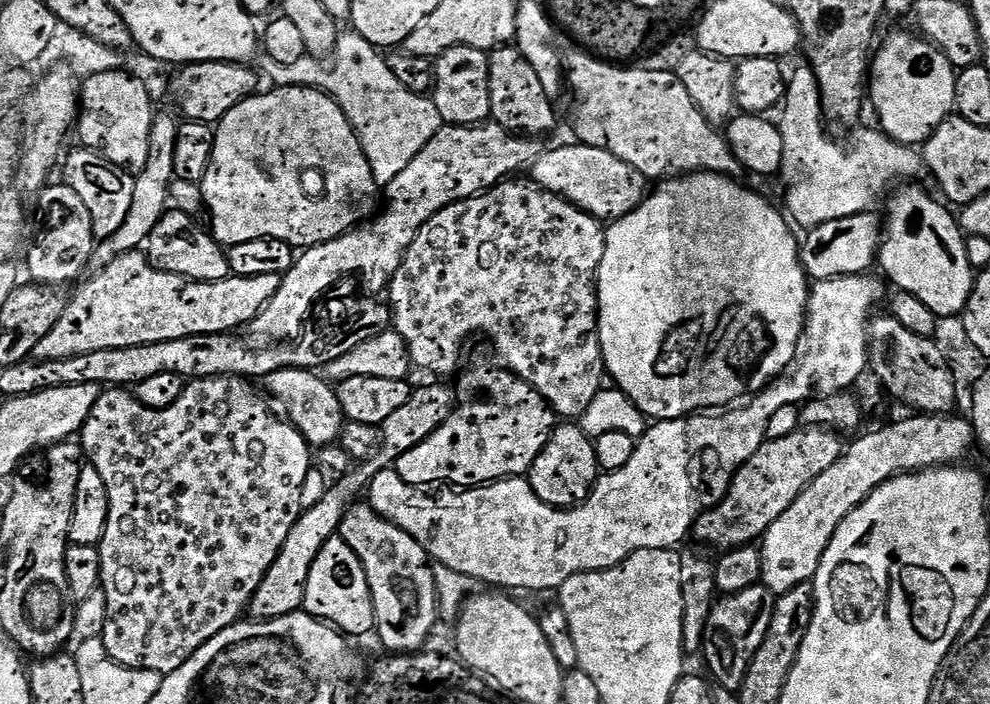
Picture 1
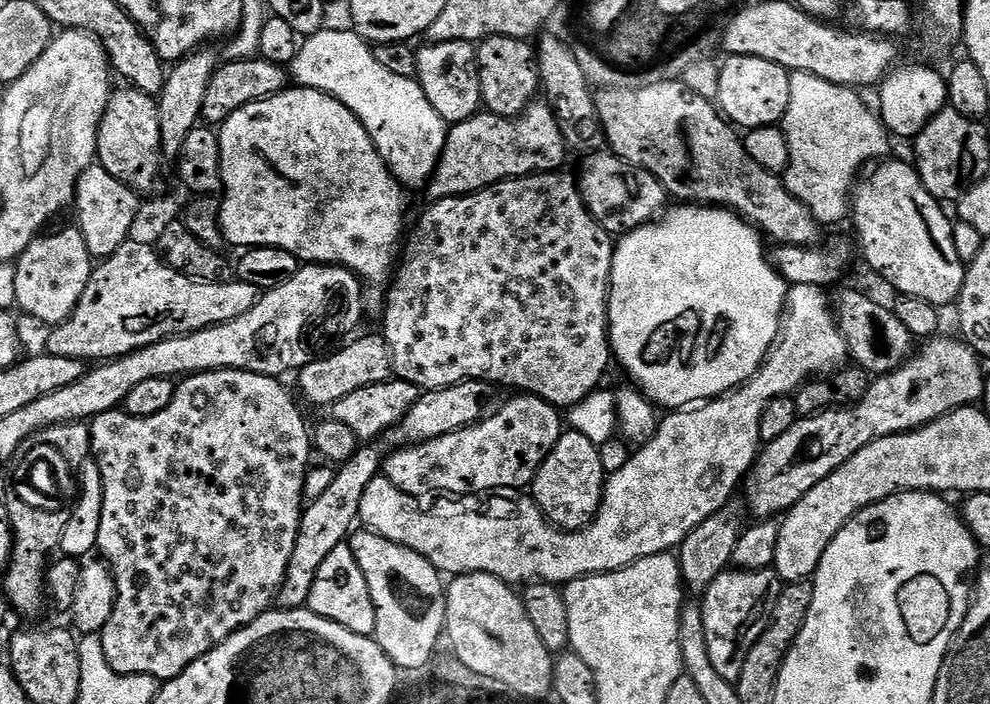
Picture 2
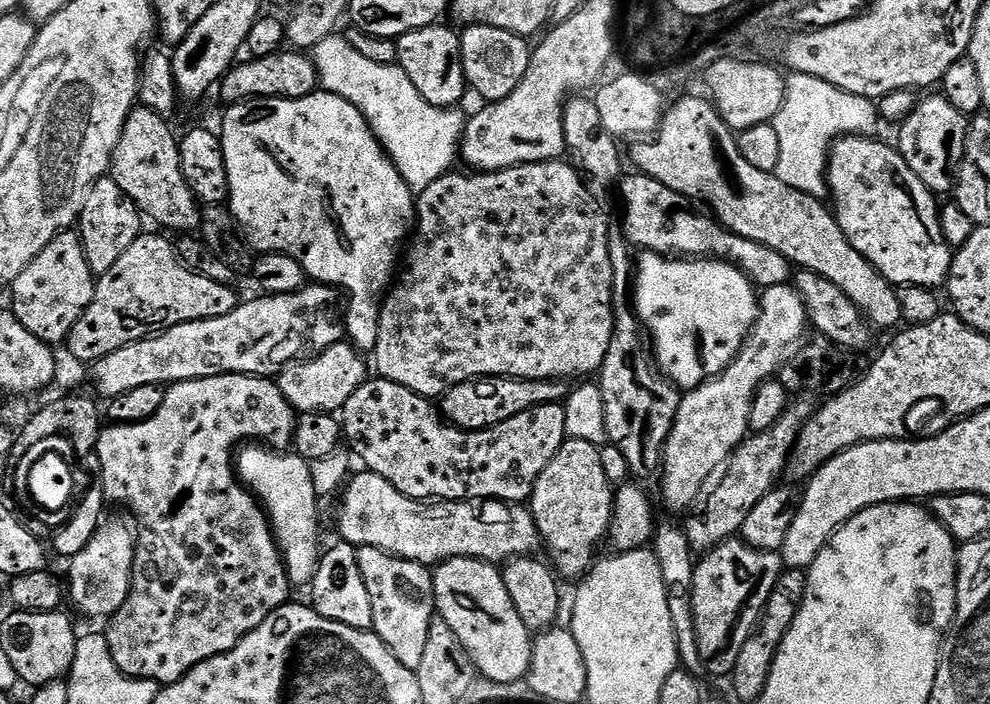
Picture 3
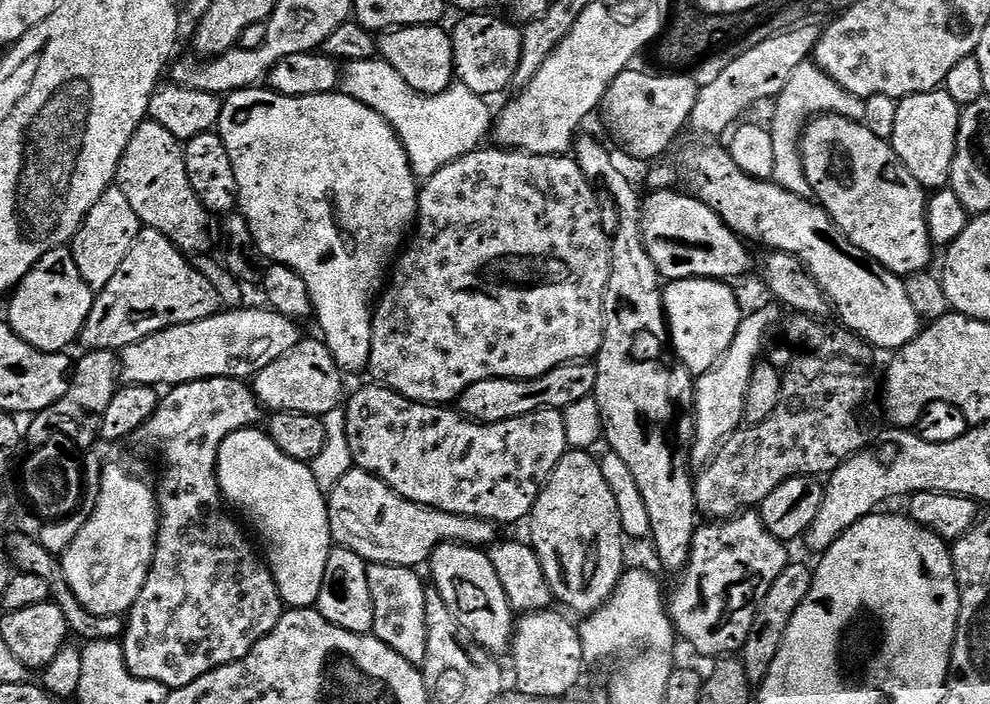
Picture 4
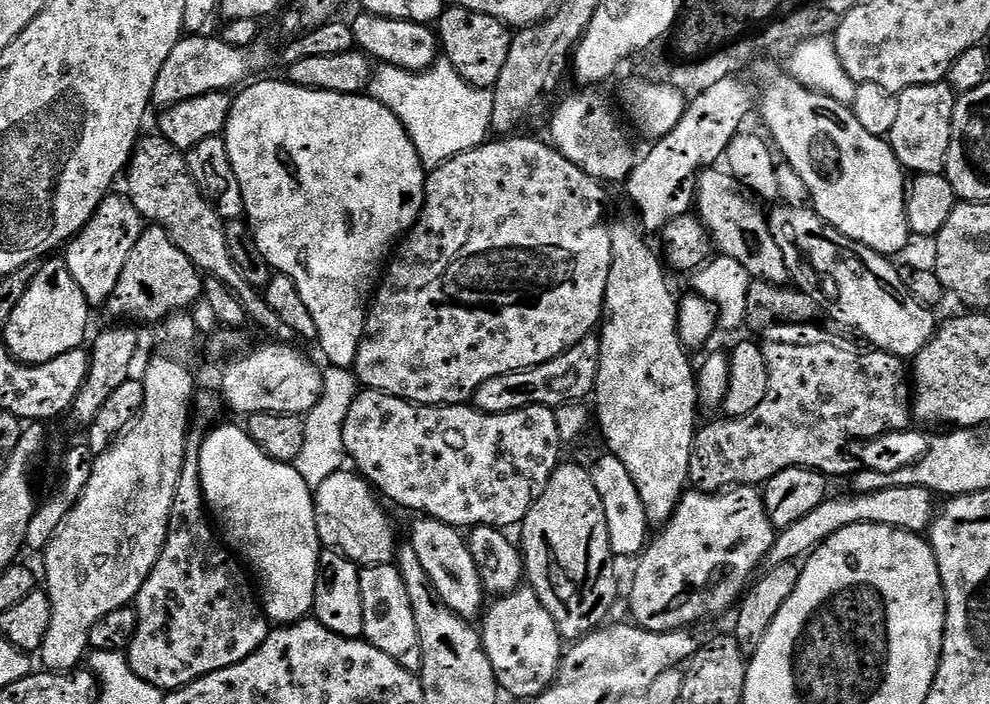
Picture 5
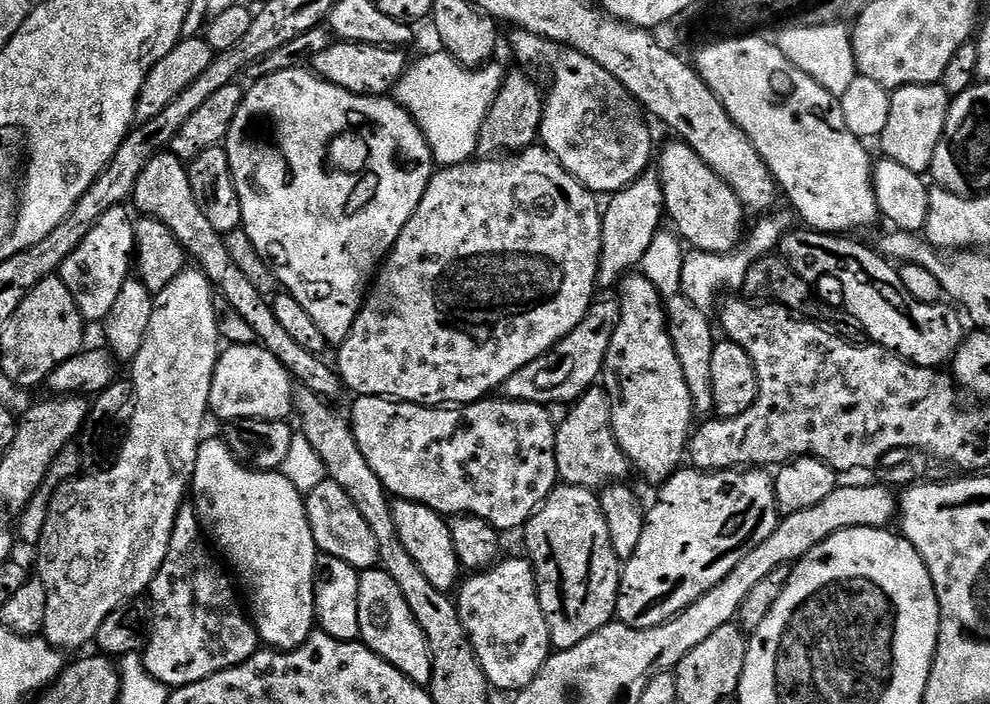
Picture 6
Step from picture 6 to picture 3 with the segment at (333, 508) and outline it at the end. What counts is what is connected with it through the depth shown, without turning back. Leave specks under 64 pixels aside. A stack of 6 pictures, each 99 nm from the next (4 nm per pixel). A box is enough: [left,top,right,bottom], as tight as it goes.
[336,470,541,566]

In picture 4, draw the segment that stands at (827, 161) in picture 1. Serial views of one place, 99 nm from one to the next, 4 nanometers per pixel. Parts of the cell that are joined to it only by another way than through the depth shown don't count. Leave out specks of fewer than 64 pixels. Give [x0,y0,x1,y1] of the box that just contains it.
[770,62,864,196]

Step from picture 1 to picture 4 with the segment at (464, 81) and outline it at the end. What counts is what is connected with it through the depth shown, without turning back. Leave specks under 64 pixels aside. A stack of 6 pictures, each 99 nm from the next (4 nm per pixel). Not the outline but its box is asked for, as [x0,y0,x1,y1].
[378,24,457,96]

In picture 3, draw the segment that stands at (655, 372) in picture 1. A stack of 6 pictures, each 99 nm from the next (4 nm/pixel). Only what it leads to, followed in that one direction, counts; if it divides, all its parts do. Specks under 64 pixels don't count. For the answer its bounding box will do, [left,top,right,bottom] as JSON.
[634,252,760,390]

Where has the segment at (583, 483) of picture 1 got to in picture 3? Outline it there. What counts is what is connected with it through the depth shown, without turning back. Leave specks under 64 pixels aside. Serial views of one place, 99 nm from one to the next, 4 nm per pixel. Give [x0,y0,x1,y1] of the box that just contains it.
[530,439,614,578]

